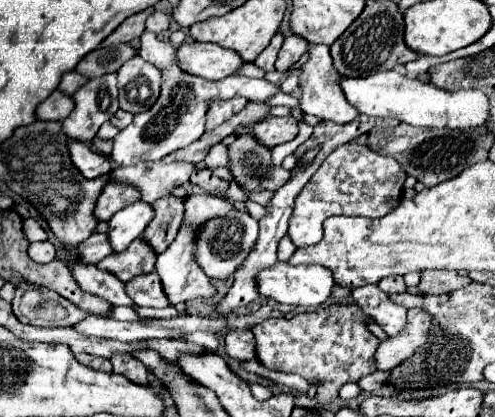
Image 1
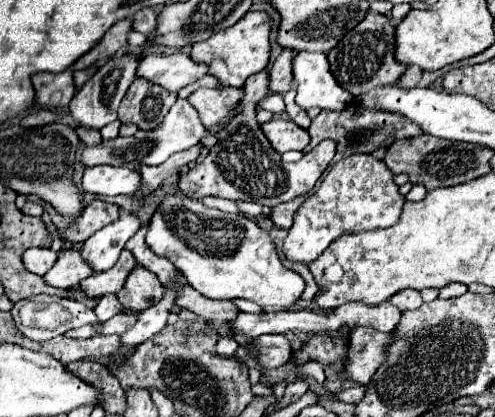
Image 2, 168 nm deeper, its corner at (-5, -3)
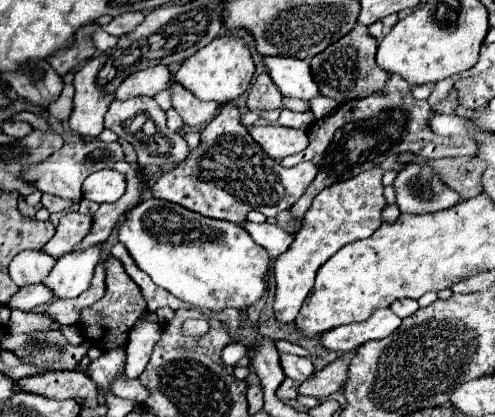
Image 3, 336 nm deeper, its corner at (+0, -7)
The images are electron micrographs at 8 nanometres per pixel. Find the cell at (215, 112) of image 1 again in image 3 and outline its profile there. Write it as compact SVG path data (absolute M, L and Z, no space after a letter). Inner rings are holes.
M177 82L173 84L173 90L171 90L171 106L179 112L183 122L191 128L209 122L215 116L215 110L219 108L215 102L197 100L189 90L185 90Z

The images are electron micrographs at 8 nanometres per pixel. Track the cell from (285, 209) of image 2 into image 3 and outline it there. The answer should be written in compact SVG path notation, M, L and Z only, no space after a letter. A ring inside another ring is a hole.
M391 74L387 86L367 98L349 100L341 104L333 114L317 120L309 130L309 146L293 156L281 161L283 167L289 168L303 160L309 160L317 166L317 176L305 190L305 194L291 208L293 218L303 218L307 208L313 202L313 196L323 188L353 178L369 168L379 166L385 158L401 152L419 154L423 158L449 158L449 156L475 156L477 142L469 136L435 136L427 120L431 120L431 106L425 100L415 100L411 86L401 78Z

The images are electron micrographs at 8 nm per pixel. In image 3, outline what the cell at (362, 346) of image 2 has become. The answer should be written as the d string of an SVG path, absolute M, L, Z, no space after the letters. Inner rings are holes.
M347 352L343 358L331 362L327 368L315 372L305 382L299 384L299 396L315 396L315 398L327 398L329 394L335 394L343 388L347 380L347 368L349 360L355 352Z

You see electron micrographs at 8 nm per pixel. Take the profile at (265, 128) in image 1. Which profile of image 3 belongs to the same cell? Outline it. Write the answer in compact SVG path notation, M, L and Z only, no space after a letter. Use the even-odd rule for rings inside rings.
M253 126L249 128L253 140L263 148L263 152L273 160L283 160L285 156L297 154L307 148L307 132L285 128L285 126Z

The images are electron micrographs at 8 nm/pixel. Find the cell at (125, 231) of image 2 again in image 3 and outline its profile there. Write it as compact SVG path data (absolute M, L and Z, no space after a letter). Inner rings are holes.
M91 246L81 252L71 252L61 256L53 270L45 276L43 286L53 292L53 298L67 300L77 298L81 292L87 290L93 270L99 262L101 246Z

